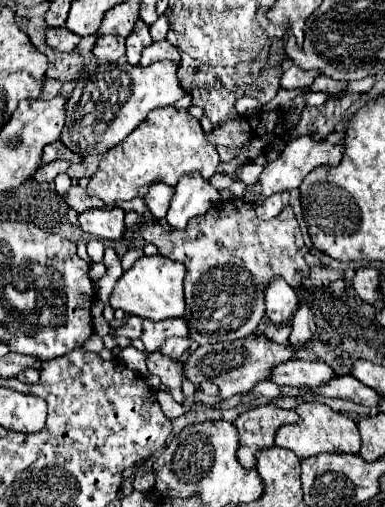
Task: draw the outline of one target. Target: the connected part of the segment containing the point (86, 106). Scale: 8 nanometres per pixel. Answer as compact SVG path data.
M91 50L81 54L85 58L85 70L81 72L79 86L71 92L67 102L67 124L61 142L79 156L99 156L109 148L123 142L151 110L159 106L173 106L185 96L185 88L177 78L177 62L155 62L147 68L131 66L123 60L101 62Z

